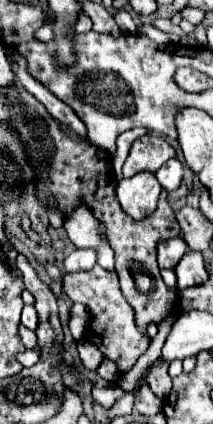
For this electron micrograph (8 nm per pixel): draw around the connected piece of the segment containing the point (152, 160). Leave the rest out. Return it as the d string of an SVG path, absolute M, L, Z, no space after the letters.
M144 135L132 143L130 155L122 167L122 175L132 177L140 171L156 173L174 155L176 151L168 141L158 135Z

